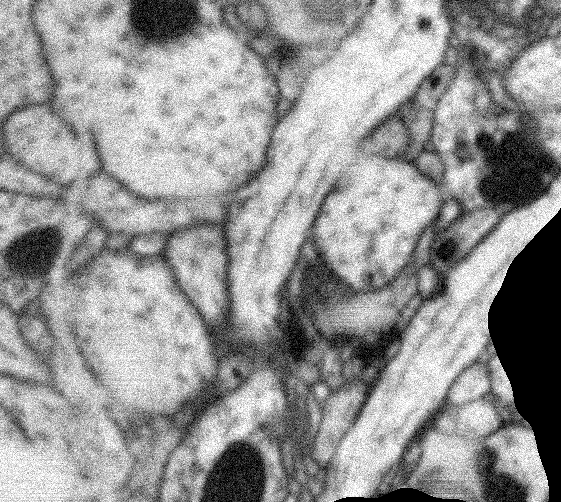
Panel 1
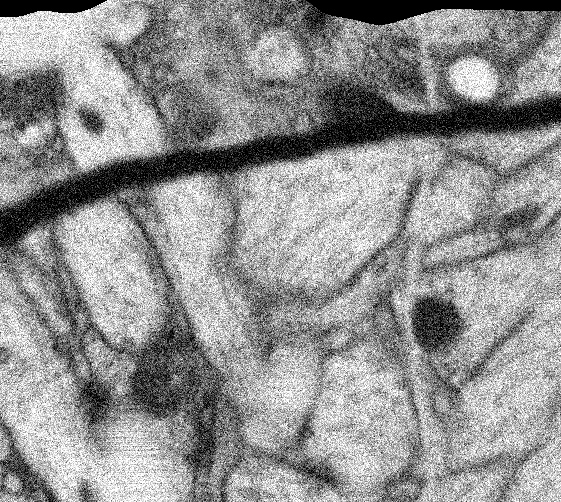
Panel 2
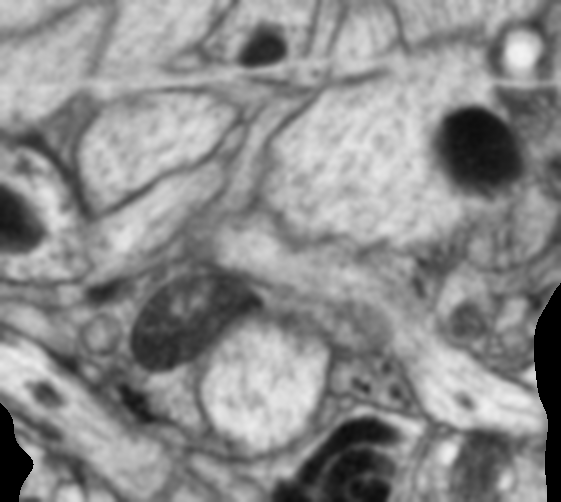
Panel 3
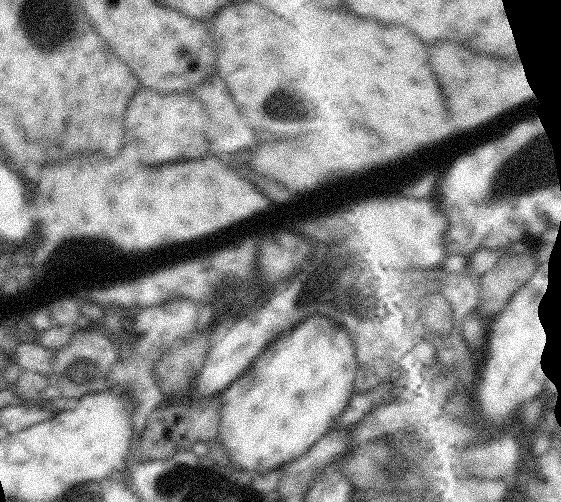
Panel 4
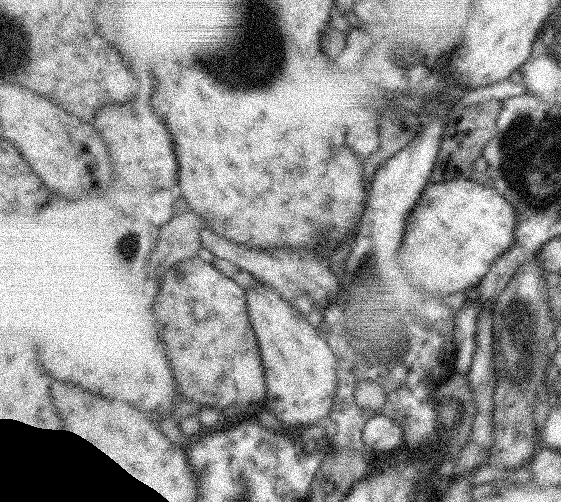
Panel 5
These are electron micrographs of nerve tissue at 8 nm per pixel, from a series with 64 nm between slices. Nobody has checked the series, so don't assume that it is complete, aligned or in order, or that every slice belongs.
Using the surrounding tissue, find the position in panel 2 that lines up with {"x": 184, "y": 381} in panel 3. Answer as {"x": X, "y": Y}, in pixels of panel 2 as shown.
{"x": 122, "y": 360}

